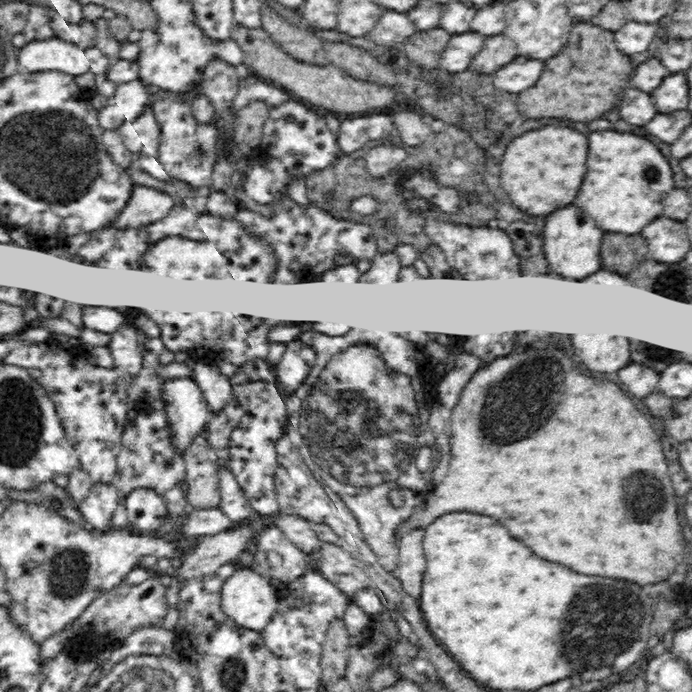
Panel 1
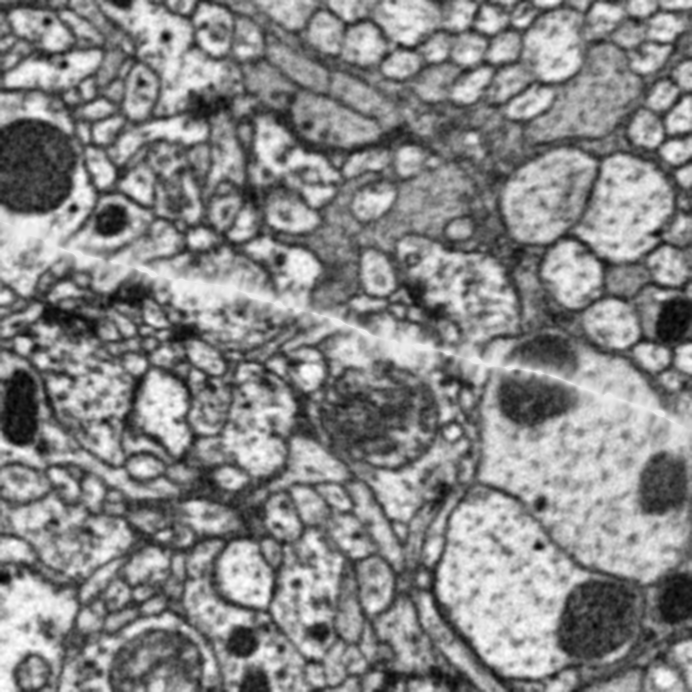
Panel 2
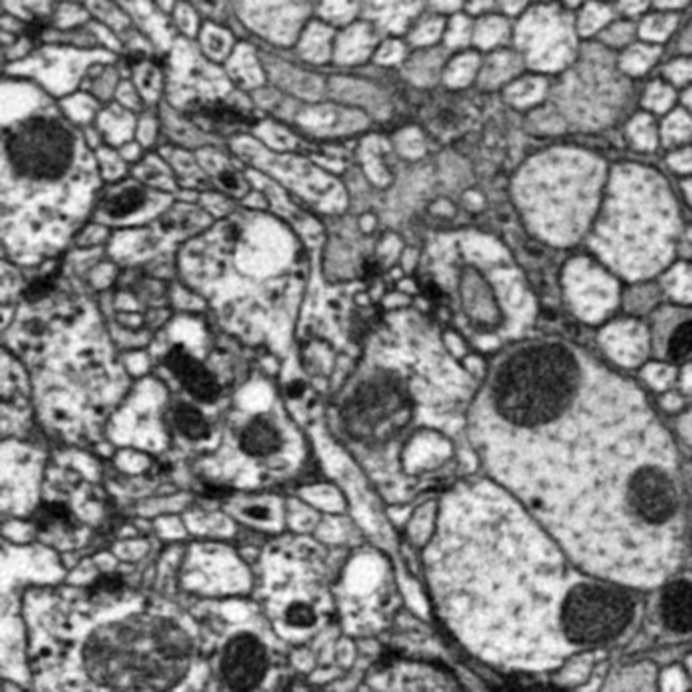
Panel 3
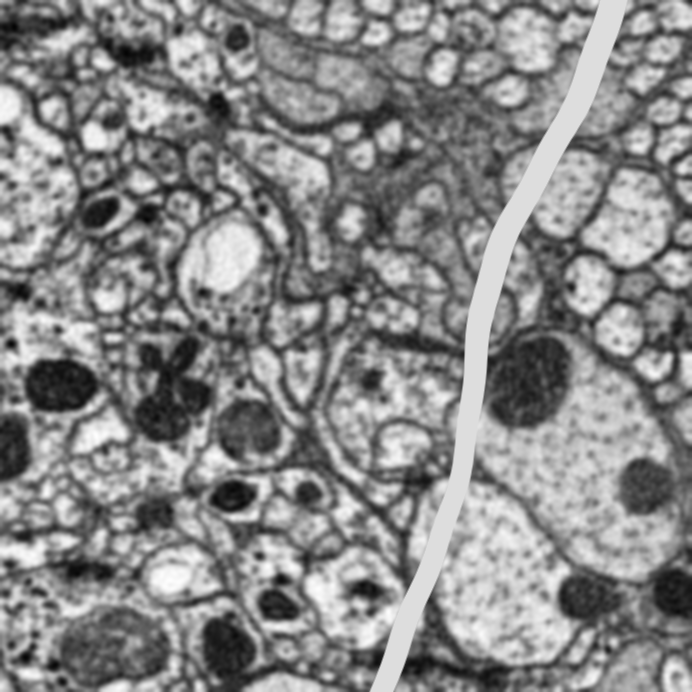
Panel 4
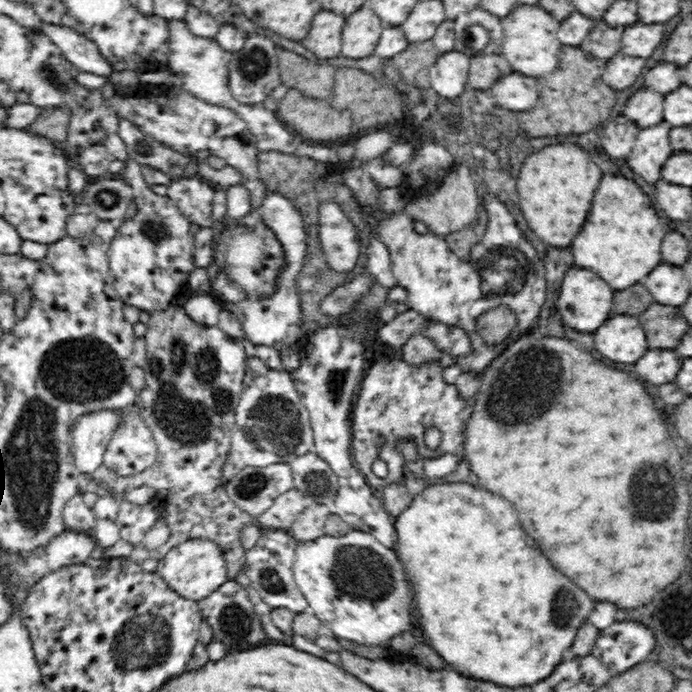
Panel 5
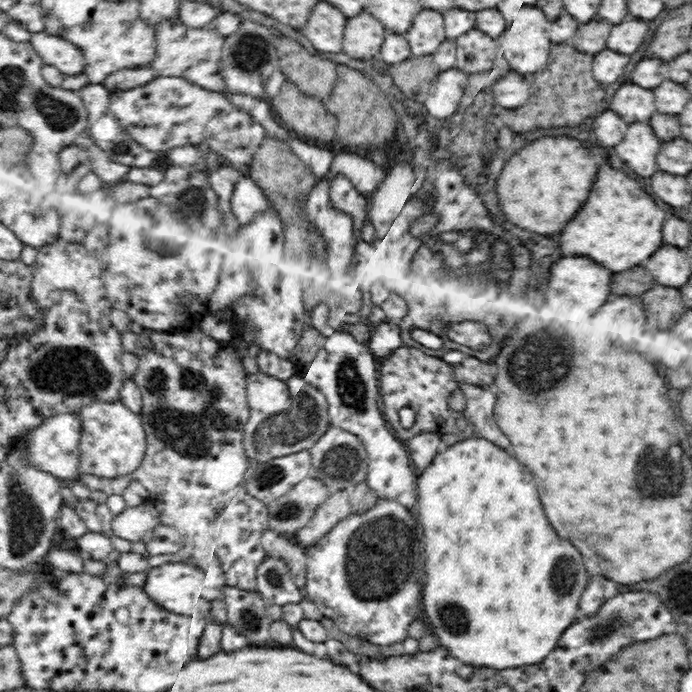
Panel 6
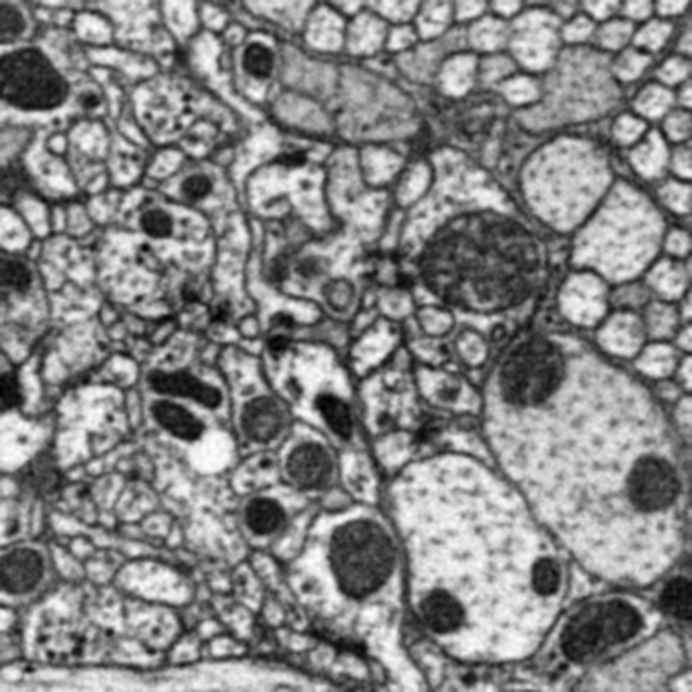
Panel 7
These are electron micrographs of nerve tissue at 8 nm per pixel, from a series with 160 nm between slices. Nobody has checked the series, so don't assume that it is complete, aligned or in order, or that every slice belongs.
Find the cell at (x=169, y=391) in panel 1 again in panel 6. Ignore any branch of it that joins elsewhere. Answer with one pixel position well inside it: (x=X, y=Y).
(x=54, y=447)

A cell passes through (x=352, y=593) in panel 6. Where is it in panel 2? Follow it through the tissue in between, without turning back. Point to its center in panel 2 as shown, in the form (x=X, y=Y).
(x=377, y=580)

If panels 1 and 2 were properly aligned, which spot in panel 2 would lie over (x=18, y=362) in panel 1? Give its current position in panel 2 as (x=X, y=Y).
(x=15, y=346)

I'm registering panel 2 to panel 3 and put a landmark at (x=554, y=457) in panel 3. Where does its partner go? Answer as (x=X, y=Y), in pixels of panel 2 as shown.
(x=564, y=448)

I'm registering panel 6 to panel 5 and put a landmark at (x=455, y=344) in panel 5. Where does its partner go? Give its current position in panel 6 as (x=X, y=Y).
(x=451, y=330)

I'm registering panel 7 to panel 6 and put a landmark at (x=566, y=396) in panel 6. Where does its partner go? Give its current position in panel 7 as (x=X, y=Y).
(x=554, y=411)

